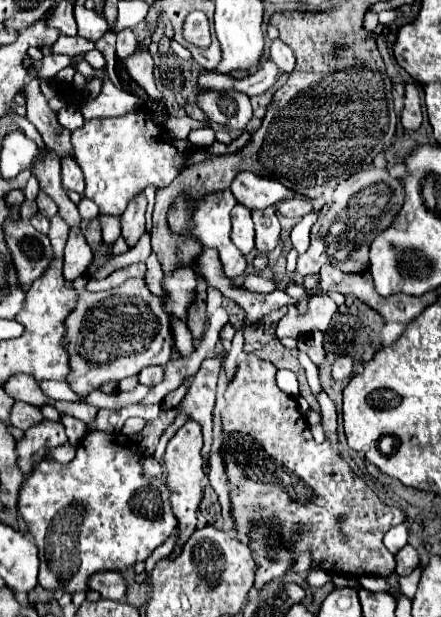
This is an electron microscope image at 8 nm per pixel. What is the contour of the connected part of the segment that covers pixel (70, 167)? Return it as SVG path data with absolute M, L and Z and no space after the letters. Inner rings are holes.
M65 157L61 161L61 175L63 175L63 187L67 191L77 191L83 195L83 189L85 189L83 173L81 173L81 167L71 157Z

